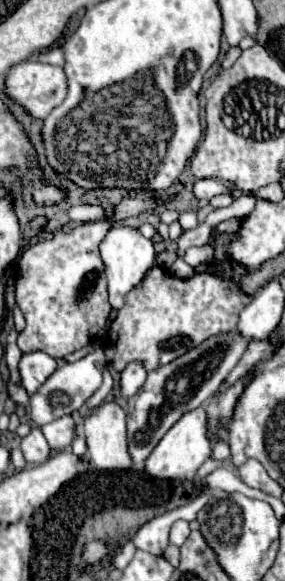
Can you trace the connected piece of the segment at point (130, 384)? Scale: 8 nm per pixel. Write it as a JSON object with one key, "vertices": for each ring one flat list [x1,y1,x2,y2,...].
{"vertices":[[132,362,126,366,126,370,122,372,120,378,120,394,124,400,128,400,130,396,134,396,142,384,146,382,146,370,144,366,140,366,140,362]]}

